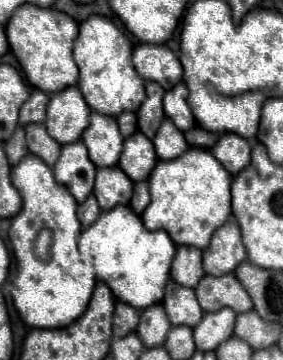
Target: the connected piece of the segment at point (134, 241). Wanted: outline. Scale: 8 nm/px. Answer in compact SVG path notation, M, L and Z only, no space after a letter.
M115 206L113 210L103 212L99 220L91 224L91 228L83 230L81 240L91 248L97 280L105 282L117 300L131 304L137 310L163 300L171 260L175 258L177 248L165 230L151 232L129 206Z

